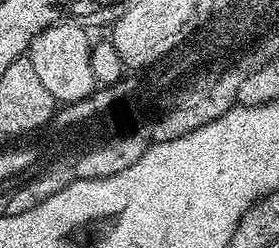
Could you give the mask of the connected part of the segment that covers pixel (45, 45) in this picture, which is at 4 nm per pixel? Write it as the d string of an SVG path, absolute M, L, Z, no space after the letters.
M58 21L53 26L43 29L29 43L27 57L35 65L43 85L51 92L51 97L58 104L77 103L93 94L98 81L92 73L92 51L89 35L77 23Z

